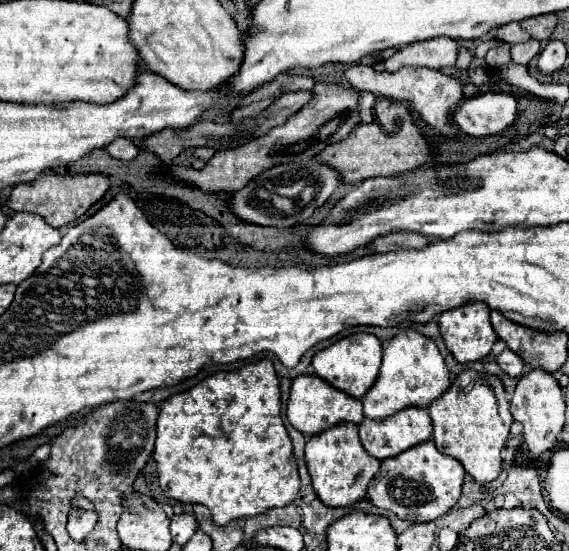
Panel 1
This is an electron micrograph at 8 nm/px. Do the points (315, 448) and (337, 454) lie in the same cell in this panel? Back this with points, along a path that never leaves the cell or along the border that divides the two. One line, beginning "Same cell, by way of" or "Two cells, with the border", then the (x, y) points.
Same cell, by way of (326, 452)

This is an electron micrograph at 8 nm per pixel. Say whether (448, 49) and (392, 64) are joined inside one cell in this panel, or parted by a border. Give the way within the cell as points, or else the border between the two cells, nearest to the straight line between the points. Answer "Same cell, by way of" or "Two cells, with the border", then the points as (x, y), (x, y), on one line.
Same cell, by way of (420, 59)

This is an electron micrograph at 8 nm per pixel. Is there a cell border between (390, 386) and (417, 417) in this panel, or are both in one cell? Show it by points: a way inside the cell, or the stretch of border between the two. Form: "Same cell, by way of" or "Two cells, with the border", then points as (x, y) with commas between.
Two cells, with the border (365, 417), (384, 419), (395, 414), (398, 410), (403, 410), (410, 406), (427, 408)

